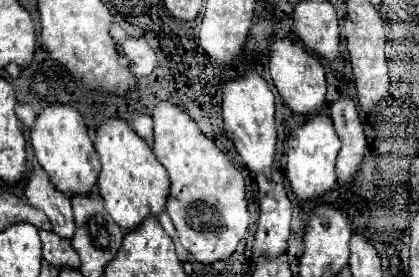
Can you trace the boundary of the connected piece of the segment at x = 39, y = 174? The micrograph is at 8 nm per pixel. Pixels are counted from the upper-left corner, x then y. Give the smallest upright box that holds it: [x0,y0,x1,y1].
[24,167,76,239]

